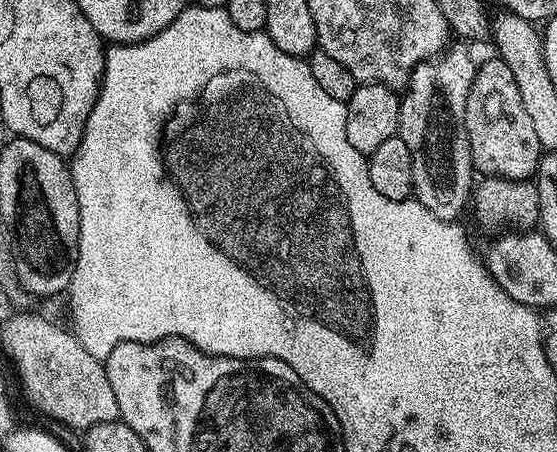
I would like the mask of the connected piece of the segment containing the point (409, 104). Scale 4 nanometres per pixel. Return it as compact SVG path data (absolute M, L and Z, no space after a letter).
M455 43L449 44L445 48L444 52L439 54L435 59L431 61L423 61L416 70L413 71L412 77L409 79L406 88L403 90L400 97L400 128L398 135L402 139L402 143L406 143L406 147L410 147L410 159L412 160L412 166L414 167L414 179L412 180L412 191L415 200L422 203L422 207L426 207L426 211L433 213L439 221L455 222L456 216L463 211L464 208L469 208L470 198L474 193L474 166L472 163L472 152L470 151L470 143L468 142L468 136L466 135L466 123L464 122L464 116L466 115L466 99L470 95L472 90L472 84L474 83L474 75L476 74L478 65L472 57L463 49L463 44L455 45Z

